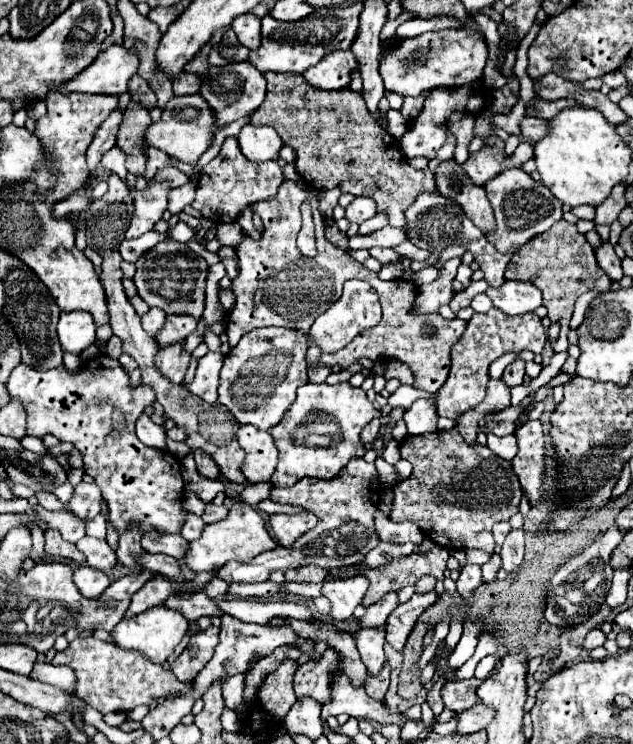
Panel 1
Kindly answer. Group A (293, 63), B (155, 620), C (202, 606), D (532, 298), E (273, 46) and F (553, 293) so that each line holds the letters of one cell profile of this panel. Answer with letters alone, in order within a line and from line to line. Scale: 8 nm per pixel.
A E
B
C
D
F

